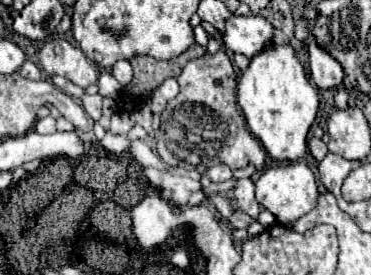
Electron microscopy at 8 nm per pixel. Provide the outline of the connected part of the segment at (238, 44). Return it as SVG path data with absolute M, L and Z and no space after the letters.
M231 16L223 42L229 50L253 58L275 38L275 28L261 16Z

